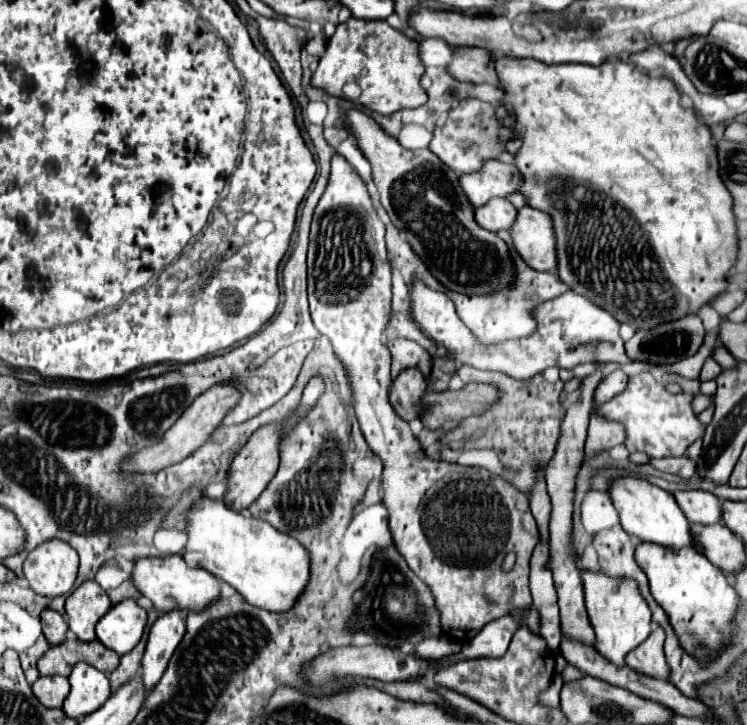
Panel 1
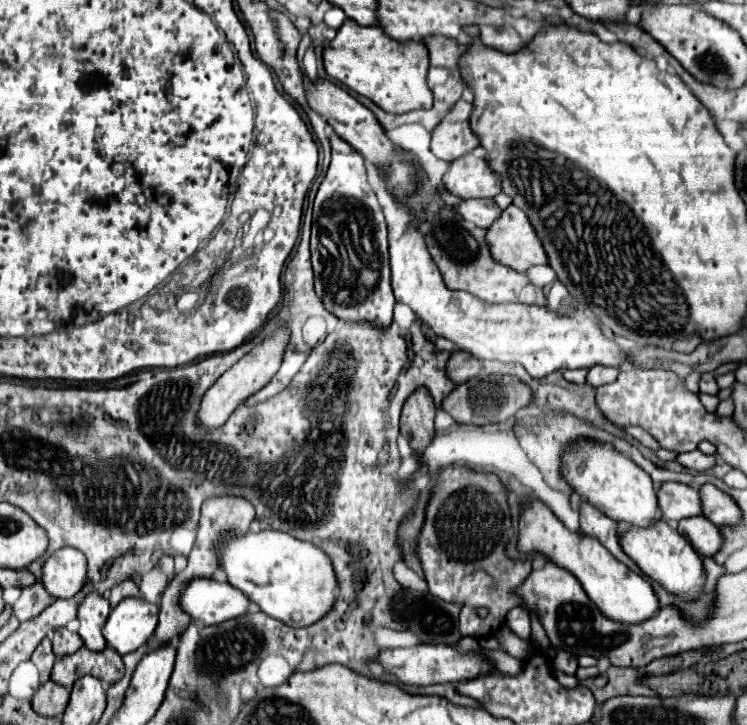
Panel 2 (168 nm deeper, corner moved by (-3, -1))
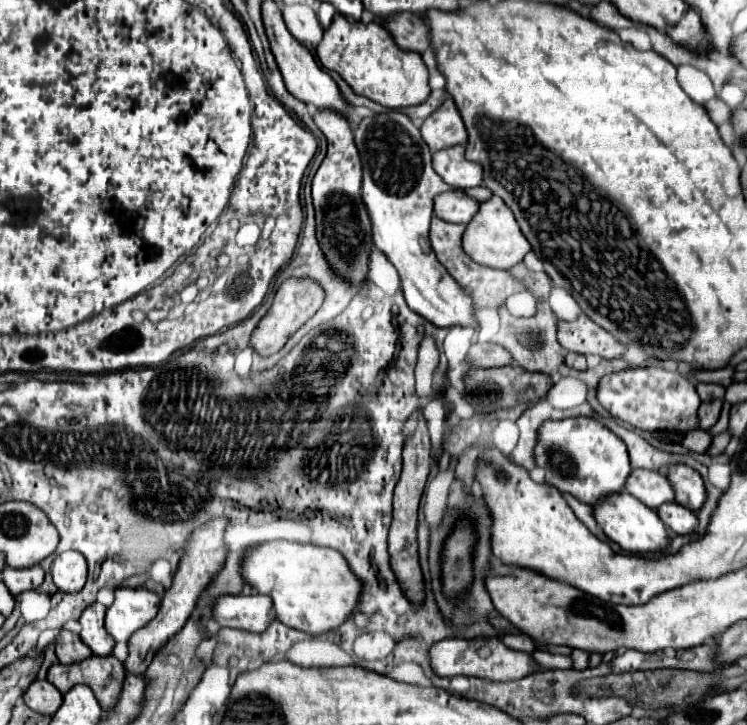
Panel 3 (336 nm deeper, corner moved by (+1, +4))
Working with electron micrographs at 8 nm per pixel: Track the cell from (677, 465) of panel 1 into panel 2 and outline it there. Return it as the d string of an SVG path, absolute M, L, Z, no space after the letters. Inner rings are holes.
M694 450L694 452L686 452L686 454L680 454L678 456L678 462L690 470L696 470L696 472L706 472L710 470L714 464L716 464L716 456L708 456L708 454L702 454L700 450Z

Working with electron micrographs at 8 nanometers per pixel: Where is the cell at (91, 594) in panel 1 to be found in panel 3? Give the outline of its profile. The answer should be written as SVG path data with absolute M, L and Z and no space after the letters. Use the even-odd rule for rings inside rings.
M92 603L80 615L80 625L82 625L80 637L92 649L92 653L100 657L110 655L114 649L114 641L108 637L104 629L104 613L106 607L102 603Z

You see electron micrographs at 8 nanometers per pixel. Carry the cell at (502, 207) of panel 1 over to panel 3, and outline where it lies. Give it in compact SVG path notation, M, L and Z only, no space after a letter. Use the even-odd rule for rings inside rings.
M446 191L436 197L434 213L448 223L462 223L468 225L472 217L478 213L480 201L468 197L464 191Z

